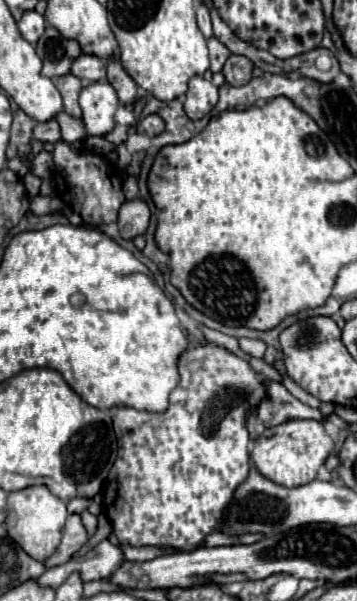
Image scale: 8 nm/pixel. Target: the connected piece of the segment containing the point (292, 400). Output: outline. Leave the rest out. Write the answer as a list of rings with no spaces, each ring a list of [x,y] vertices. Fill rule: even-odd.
[[[264,379],[264,385],[268,391],[268,397],[258,407],[258,417],[264,421],[266,427],[274,427],[290,419],[322,421],[322,413],[318,413],[318,409],[312,409],[310,405],[304,405],[302,401],[298,401],[294,395],[286,391],[282,383]]]

